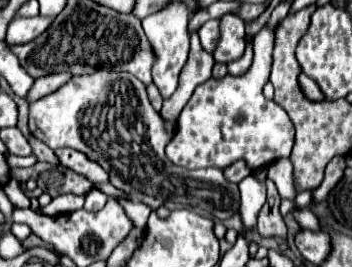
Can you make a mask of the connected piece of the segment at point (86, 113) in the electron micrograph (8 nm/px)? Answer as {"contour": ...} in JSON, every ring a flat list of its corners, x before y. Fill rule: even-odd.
{"contour":[[100,69,92,75,72,77,62,89,29,104,28,127,50,149,72,147,82,151,106,169,116,189,152,209,174,201,200,207,220,221,230,219,240,209,238,185,226,181,222,171,214,167,188,171,166,159,164,149,172,135,164,127,164,119,150,105,146,85,130,77,130,73]]}

